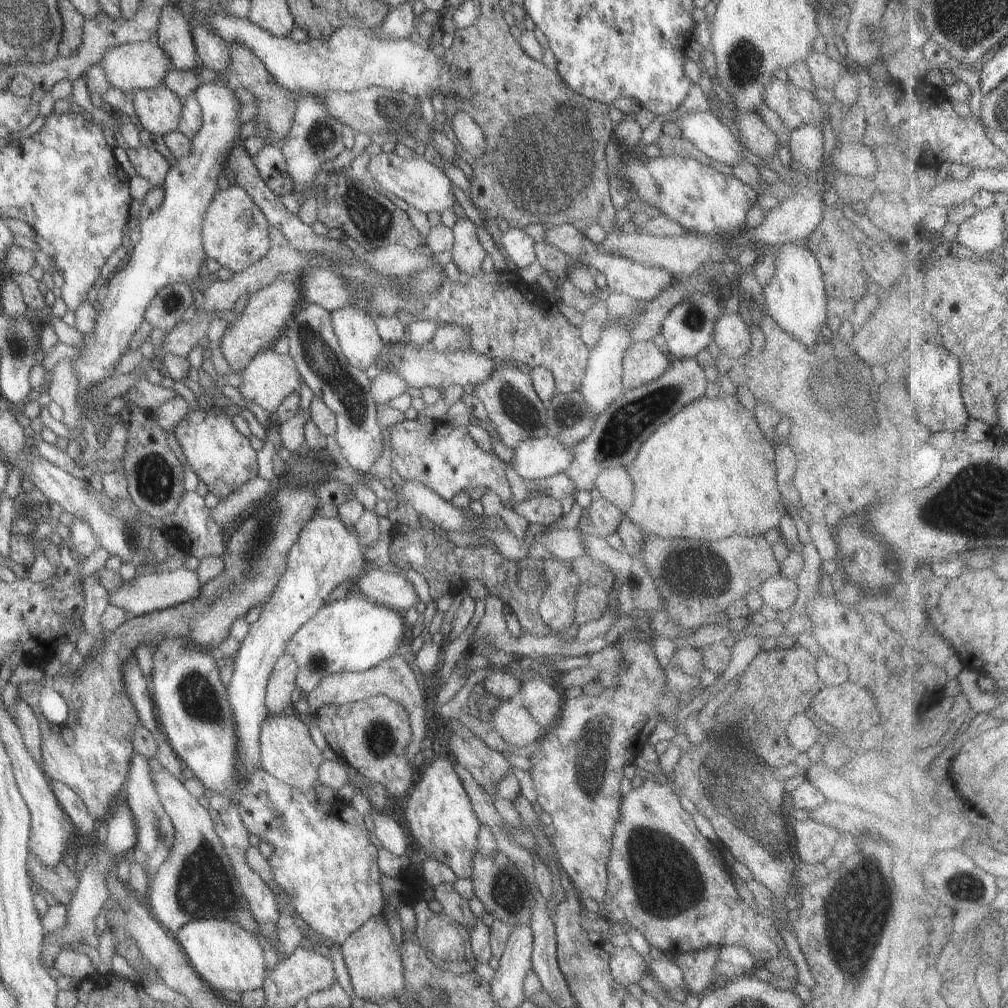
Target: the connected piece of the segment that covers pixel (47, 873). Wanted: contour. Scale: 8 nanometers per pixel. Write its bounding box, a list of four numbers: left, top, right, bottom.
[26,853,78,905]

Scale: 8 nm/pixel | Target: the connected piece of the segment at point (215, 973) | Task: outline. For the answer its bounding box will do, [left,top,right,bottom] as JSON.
[173,918,266,994]

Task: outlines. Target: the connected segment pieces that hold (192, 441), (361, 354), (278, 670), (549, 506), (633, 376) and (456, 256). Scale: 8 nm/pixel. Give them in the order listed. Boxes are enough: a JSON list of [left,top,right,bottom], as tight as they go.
[[169,408,256,501],[330,305,383,371],[264,653,297,715],[509,493,561,527],[622,340,671,392],[450,218,486,275]]

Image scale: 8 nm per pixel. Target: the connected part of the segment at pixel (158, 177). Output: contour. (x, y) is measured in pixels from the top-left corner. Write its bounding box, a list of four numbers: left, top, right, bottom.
[124,144,170,186]

